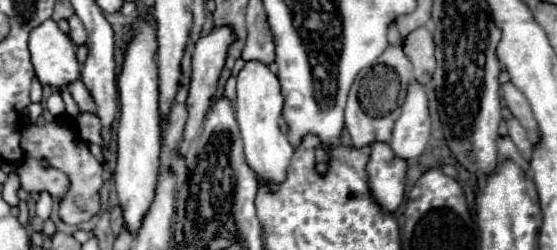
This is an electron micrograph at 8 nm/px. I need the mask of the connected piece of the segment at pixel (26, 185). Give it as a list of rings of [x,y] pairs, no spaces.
[[[24,158],[18,164],[18,176],[20,176],[20,184],[26,192],[50,192],[54,200],[60,200],[66,186],[68,186],[68,178],[56,170],[56,168],[46,168],[40,160],[36,158]]]

